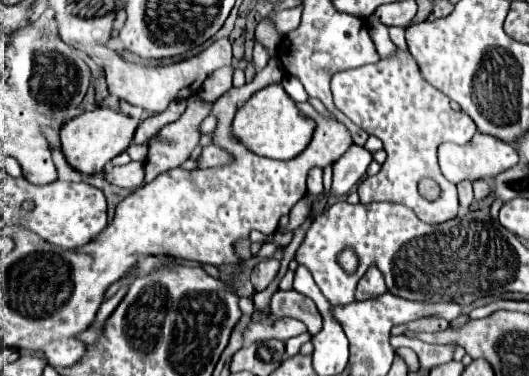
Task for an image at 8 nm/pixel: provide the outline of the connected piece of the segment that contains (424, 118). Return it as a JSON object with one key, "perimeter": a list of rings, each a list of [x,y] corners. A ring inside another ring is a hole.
{"perimeter":[[[398,51],[396,57],[382,59],[376,65],[336,73],[332,77],[332,95],[336,107],[368,135],[382,139],[384,151],[388,153],[382,169],[358,185],[362,203],[402,203],[410,207],[420,221],[430,225],[444,223],[458,215],[456,185],[442,175],[436,151],[444,141],[460,145],[468,143],[478,129],[464,111],[454,111],[450,107],[450,99],[442,91],[436,91],[436,87],[424,81],[416,61],[408,53]],[[422,177],[432,177],[438,181],[442,187],[442,197],[438,201],[430,203],[420,197],[416,185]]]}

